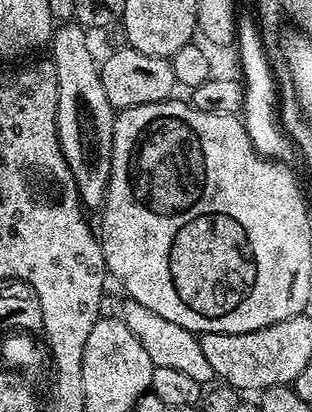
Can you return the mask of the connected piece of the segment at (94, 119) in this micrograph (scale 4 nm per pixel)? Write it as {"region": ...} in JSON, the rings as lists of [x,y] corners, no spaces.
{"region":[[[77,21],[59,23],[51,36],[48,52],[51,52],[52,63],[56,70],[58,83],[58,141],[68,162],[78,193],[87,209],[101,209],[106,203],[106,187],[110,181],[112,166],[112,134],[114,133],[114,117],[116,110],[108,102],[108,94],[104,94],[104,82],[100,71],[99,57],[94,57],[88,42],[89,33]]]}

